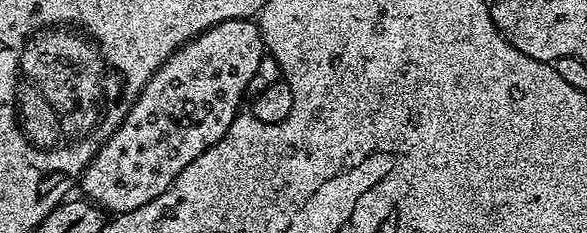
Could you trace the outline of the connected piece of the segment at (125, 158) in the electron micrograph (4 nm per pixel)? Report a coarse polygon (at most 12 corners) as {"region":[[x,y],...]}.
{"region":[[250,18],[174,50],[81,179],[112,215],[217,144],[265,57]]}

